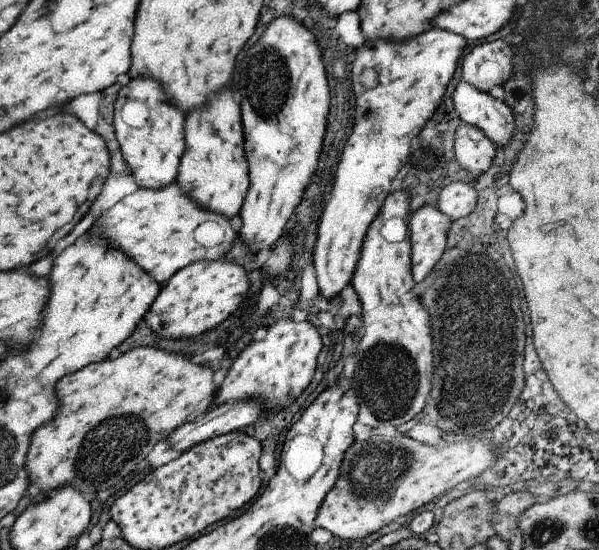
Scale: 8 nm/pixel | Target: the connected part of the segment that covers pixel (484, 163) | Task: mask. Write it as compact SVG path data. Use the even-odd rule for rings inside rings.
M460 124L456 128L454 156L462 170L478 178L482 172L488 170L494 154L496 154L496 146L490 142L490 138L482 130L468 124Z

